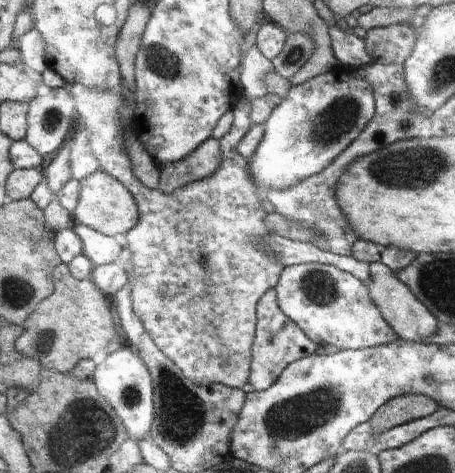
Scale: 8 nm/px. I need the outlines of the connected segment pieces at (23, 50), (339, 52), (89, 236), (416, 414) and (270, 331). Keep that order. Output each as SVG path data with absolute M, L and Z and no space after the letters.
M33 28L20 37L15 37L13 45L18 50L24 67L40 76L48 69L45 42L37 29Z
M329 28L329 40L337 63L348 67L366 66L371 63L363 40L348 29Z
M81 223L72 225L73 232L81 241L82 254L92 264L92 267L118 262L123 252L123 246L116 237L104 236Z
M403 395L388 400L370 418L374 434L388 431L402 424L431 416L438 408L430 398L421 395Z
M274 289L268 290L256 306L258 326L256 326L256 336L252 342L252 368L250 368L250 378L248 378L254 390L270 388L288 362L313 354L318 347L296 324L292 323L292 320L284 316L282 310L278 308L276 296Z

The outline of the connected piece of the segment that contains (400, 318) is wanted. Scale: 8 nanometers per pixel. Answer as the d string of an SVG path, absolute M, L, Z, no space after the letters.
M381 261L372 263L370 266L371 280L365 284L370 299L376 304L378 311L392 328L392 331L400 339L414 343L434 343L427 342L438 332L438 320L412 295L407 287L395 278L395 274L387 268Z

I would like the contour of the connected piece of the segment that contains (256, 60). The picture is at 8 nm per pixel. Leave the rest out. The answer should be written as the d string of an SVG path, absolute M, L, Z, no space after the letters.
M254 45L244 54L241 66L239 81L244 89L244 97L251 99L265 96L265 77L273 71L271 61Z

